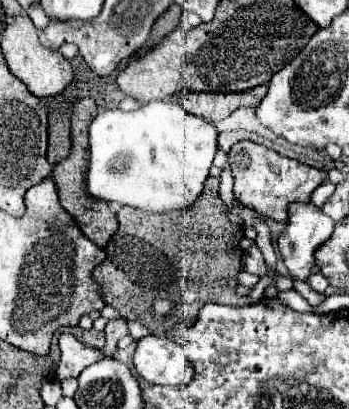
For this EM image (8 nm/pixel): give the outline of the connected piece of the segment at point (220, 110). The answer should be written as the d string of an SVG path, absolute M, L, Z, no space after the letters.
M267 86L251 88L249 92L177 92L171 98L187 112L201 116L209 122L227 118L241 106L255 108L265 96Z

